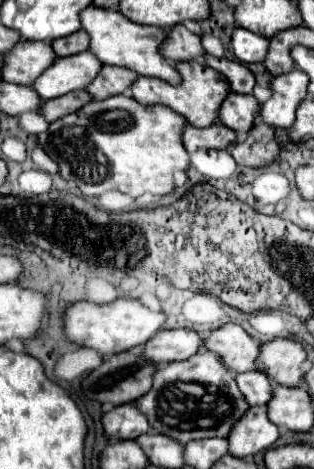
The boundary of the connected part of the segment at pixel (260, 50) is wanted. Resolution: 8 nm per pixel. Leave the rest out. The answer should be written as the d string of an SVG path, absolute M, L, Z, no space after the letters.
M236 28L232 32L232 52L244 64L262 62L268 52L268 44L270 44L268 38L248 32L244 28Z

